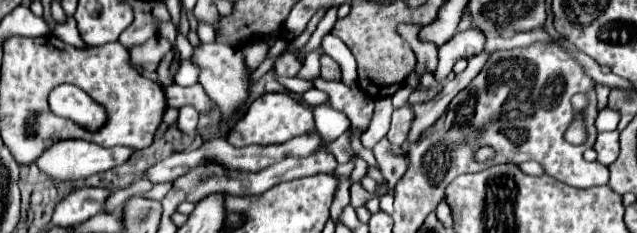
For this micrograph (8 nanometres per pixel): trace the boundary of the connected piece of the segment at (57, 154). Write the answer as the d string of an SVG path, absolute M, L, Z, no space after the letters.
M62 139L60 143L54 143L52 147L48 147L48 151L44 151L44 155L40 155L40 159L36 159L32 165L38 167L44 175L48 175L54 181L78 181L78 179L86 179L96 173L104 173L112 167L118 167L130 155L132 155L132 149L128 149L128 147L106 149L96 143L88 143L88 141L80 141L80 139Z

